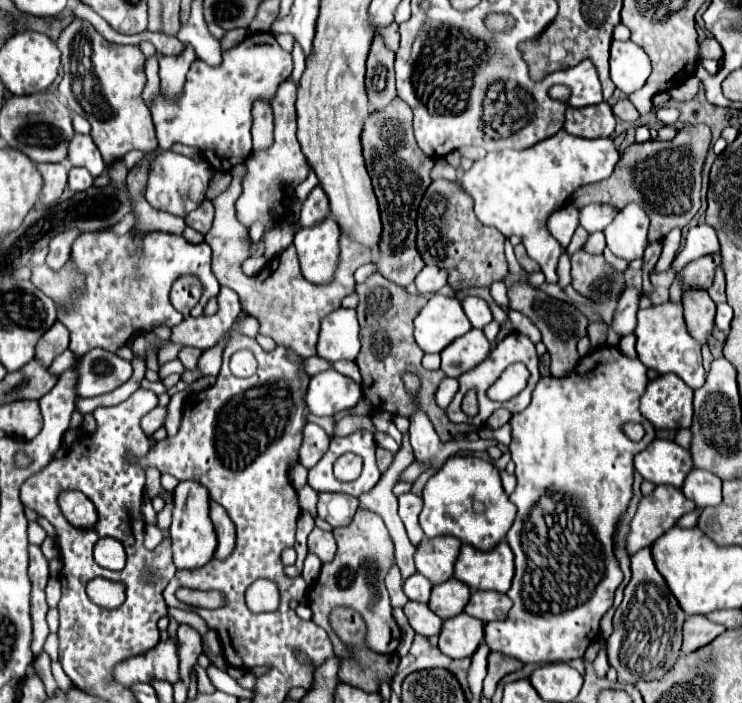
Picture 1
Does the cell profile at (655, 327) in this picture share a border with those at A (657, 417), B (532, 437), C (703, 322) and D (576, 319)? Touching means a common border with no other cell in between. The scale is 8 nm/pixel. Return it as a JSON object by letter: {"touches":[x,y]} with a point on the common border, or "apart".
{"A":{"touches":[680,378]},"B":{"touches":[642,363]},"C":{"touches":[687,328]},"D":"apart"}

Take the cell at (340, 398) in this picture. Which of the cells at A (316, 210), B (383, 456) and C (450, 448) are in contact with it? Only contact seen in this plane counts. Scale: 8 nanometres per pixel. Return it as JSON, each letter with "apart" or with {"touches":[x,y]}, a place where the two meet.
{"A":"apart","B":"apart","C":"apart"}

